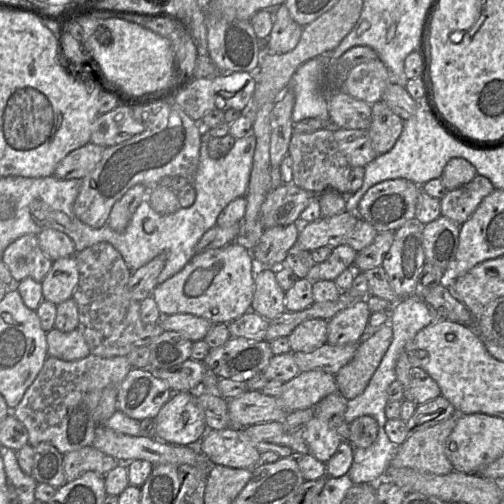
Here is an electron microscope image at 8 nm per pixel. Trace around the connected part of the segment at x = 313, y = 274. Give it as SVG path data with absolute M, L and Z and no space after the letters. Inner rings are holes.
M341 244L333 248L328 259L315 264L305 278L312 283L320 280L335 281L344 270L353 267L357 255L358 252L349 245Z

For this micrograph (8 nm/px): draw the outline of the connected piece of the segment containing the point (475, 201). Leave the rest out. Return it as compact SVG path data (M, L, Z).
M477 174L466 185L446 193L440 200L441 215L462 225L494 189L488 178Z

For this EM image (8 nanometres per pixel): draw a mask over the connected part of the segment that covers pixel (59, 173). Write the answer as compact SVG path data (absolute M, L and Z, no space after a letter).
M88 142L63 158L53 175L59 179L83 179L100 162L105 148Z

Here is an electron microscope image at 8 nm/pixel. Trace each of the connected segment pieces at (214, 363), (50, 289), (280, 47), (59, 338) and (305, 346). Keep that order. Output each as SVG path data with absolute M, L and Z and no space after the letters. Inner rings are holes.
M231 337L223 345L211 348L203 362L219 378L247 381L262 373L272 356L268 341Z
M75 256L59 258L41 281L43 299L55 305L72 297L78 283L78 266Z
M281 4L277 8L271 32L267 37L267 50L275 54L291 51L298 44L302 29L291 17L286 5Z
M55 327L46 333L48 356L64 361L74 361L90 355L90 349L81 332L76 328L63 332Z
M320 318L305 320L288 336L292 353L312 352L327 343L328 321Z

